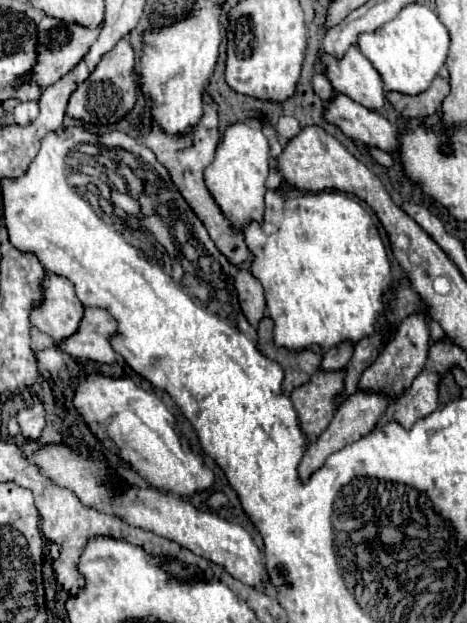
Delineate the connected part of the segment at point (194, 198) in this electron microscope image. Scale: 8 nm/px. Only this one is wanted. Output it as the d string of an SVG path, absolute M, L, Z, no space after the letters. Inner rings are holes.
M204 96L204 116L200 118L198 126L184 134L184 136L168 136L164 134L156 124L152 124L150 132L144 136L144 144L156 154L158 162L162 166L168 168L172 182L176 184L176 188L180 190L180 194L184 196L184 200L190 204L190 208L194 210L194 214L202 220L202 224L206 226L210 238L214 240L216 248L228 258L230 264L240 266L242 262L246 262L250 258L250 250L246 246L244 234L242 230L238 230L236 226L230 224L230 220L224 216L224 212L220 210L220 206L216 204L214 196L210 194L210 190L204 184L204 168L212 162L218 140L220 140L220 132L218 132L218 114L216 114L216 104L210 100L210 96Z

